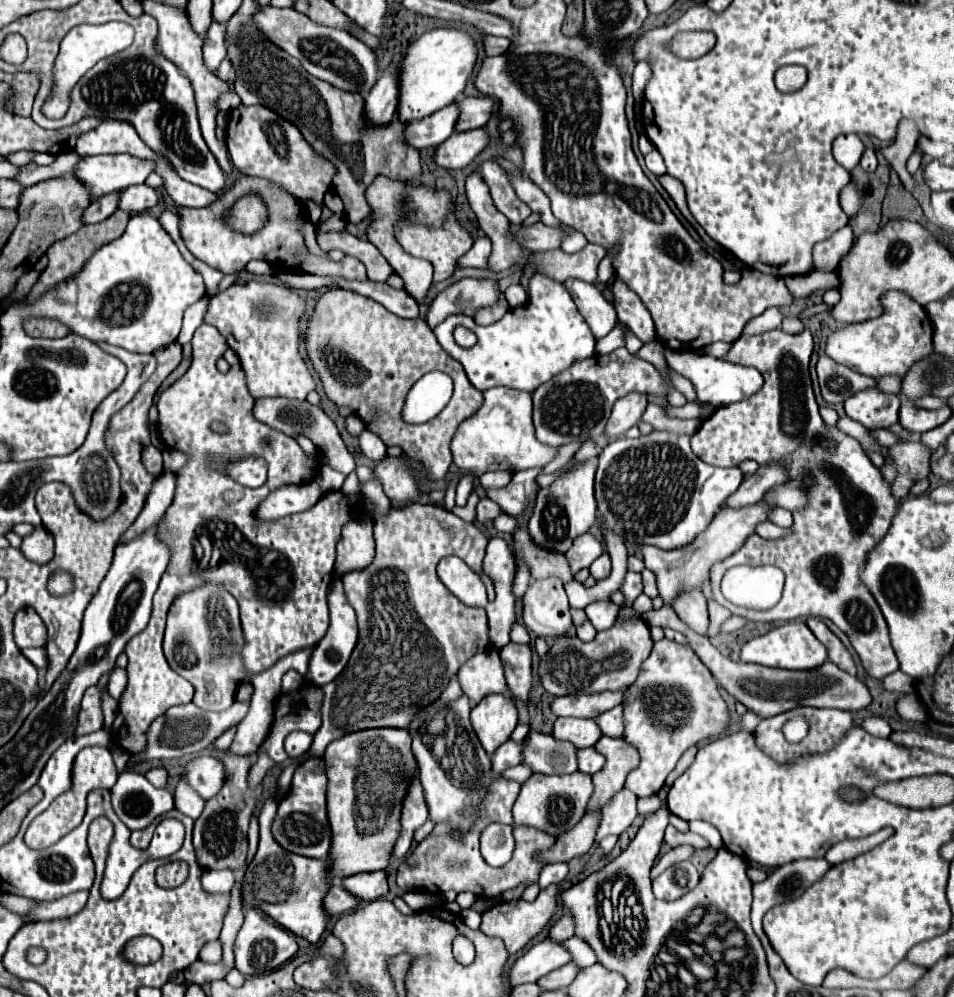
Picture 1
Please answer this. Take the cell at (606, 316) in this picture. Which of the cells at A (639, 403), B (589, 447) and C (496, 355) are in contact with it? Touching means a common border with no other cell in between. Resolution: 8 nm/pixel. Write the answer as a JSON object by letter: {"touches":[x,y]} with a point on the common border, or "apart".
{"A":"apart","B":"apart","C":{"touches":[579,311]}}

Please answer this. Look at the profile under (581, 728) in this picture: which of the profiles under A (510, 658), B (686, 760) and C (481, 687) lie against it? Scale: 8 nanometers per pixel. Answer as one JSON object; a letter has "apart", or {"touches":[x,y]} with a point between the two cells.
{"A":"apart","B":"apart","C":"apart"}

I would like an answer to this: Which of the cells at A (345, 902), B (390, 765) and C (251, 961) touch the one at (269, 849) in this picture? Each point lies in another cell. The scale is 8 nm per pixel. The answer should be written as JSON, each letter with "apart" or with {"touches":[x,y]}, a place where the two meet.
{"A":{"touches":[323,899]},"B":{"touches":[327,871]},"C":{"touches":[271,919]}}

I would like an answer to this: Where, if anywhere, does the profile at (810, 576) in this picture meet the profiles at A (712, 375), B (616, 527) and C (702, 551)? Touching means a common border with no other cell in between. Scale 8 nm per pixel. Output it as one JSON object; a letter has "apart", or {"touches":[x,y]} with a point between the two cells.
{"A":{"touches":[752,394]},"B":{"touches":[706,462]},"C":{"touches":[730,554]}}

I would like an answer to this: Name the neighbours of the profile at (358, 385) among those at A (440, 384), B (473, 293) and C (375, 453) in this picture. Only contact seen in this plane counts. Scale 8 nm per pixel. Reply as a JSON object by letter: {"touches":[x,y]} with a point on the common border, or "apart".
{"A":{"touches":[441,409]},"B":{"touches":[427,325]},"C":{"touches":[377,436]}}

